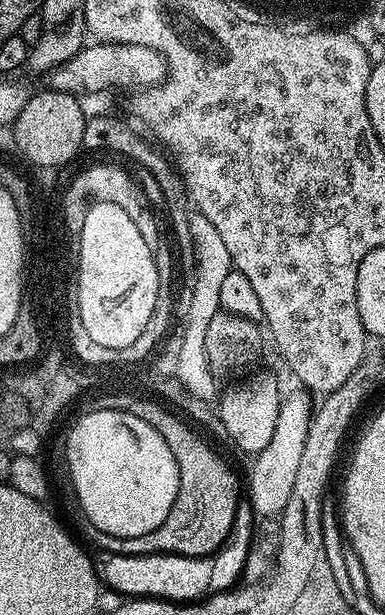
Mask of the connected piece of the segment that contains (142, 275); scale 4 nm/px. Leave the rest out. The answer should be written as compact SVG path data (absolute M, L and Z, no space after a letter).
M97 202L88 213L85 214L84 226L81 227L81 240L79 250L79 289L83 291L83 324L87 324L87 332L99 340L99 344L131 344L135 336L139 336L139 328L145 328L149 321L149 316L153 312L153 306L157 299L158 288L161 285L161 273L155 264L156 253L153 253L145 246L145 241L141 238L140 231L137 230L136 223L125 214L121 207L113 202Z

